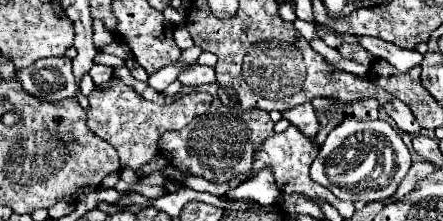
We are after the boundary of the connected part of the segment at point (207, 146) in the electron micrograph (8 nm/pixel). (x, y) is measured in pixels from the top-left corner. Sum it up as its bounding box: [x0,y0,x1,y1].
[158,83,274,182]

